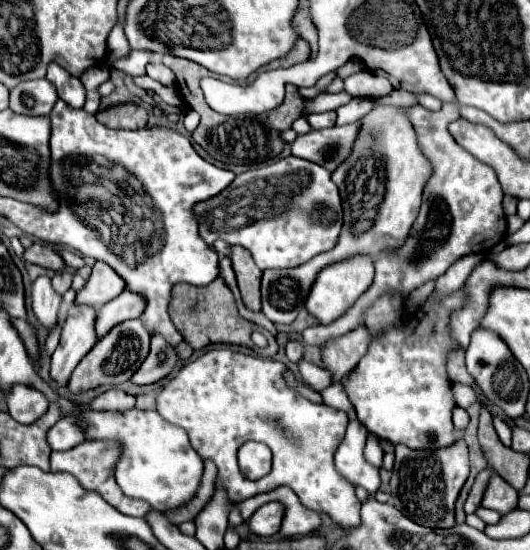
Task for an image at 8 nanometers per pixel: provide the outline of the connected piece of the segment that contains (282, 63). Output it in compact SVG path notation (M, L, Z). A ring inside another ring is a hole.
M296 39L294 47L290 49L288 55L284 55L284 57L280 57L280 59L276 59L276 61L270 61L270 63L268 63L266 67L262 67L262 69L292 67L292 65L296 65L296 63L304 63L308 57L310 57L310 45L308 45L308 41L304 41L304 39Z

